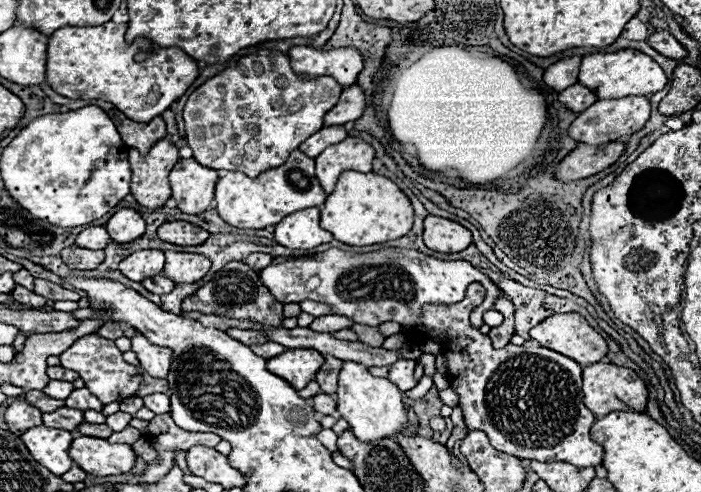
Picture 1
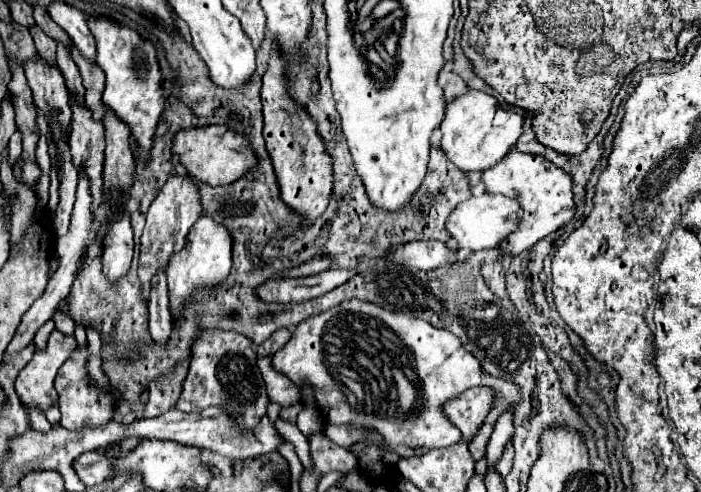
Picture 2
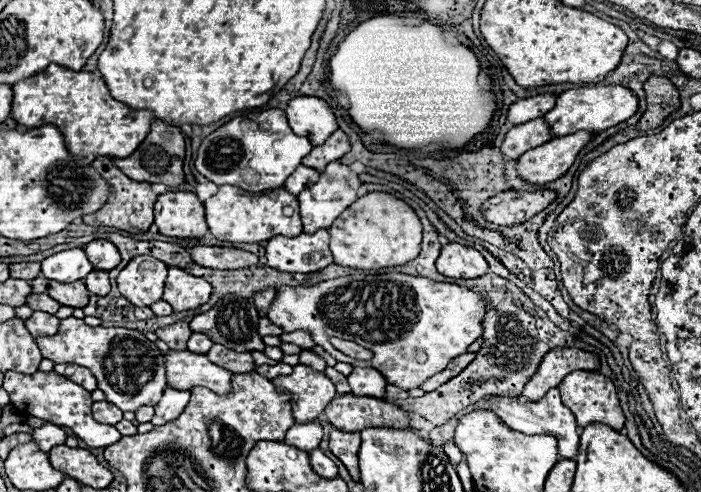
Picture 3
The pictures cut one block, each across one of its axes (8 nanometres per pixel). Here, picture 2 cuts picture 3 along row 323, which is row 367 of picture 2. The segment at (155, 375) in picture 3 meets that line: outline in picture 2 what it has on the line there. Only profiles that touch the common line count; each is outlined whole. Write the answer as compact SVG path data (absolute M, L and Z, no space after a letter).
M76 348L72 356L62 364L54 380L54 388L58 392L58 404L62 412L60 424L68 430L72 430L72 426L100 426L114 416L114 398L108 392L102 392L86 374L84 368L86 356L88 356L88 348Z

